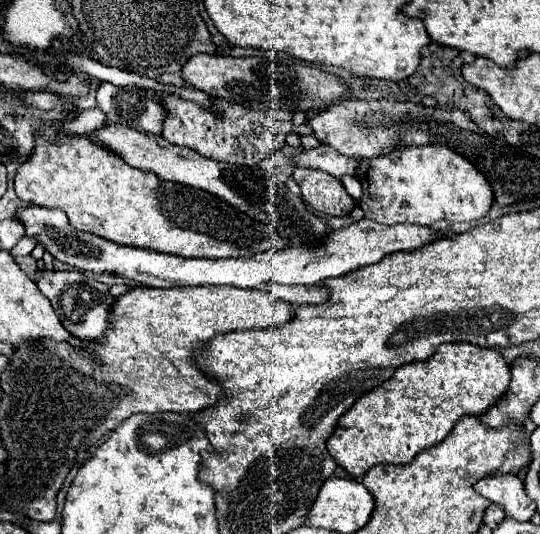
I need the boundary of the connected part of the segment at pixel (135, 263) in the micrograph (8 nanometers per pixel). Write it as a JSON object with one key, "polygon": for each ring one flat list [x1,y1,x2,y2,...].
{"polygon":[[26,206,22,208,16,218,22,220,26,228,26,236,36,238,36,242,44,244,46,250,82,270,92,272,112,272,124,278,132,278,146,286,156,288,170,288,170,286,236,286,236,288,264,288,270,282,278,284,320,284,326,278,342,276,346,272,358,270,362,266,374,264,382,260,386,254,400,252,400,250,418,250,426,244,434,242,440,234,428,226,420,224,396,224,396,226,382,226,370,224,368,220,360,220,350,224,344,230,334,230,330,240,322,244,322,248,284,248,284,250,270,250,262,254,252,254,244,258,222,258,222,260,204,260,204,258,182,258,172,254,160,254,152,250,140,250,132,246,120,246,108,242,104,238,92,236,88,232,78,232,70,226,68,216,62,210,52,210,44,206]]}

